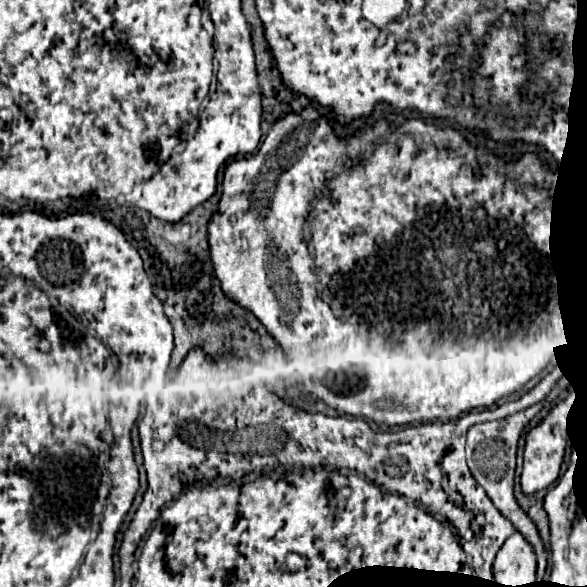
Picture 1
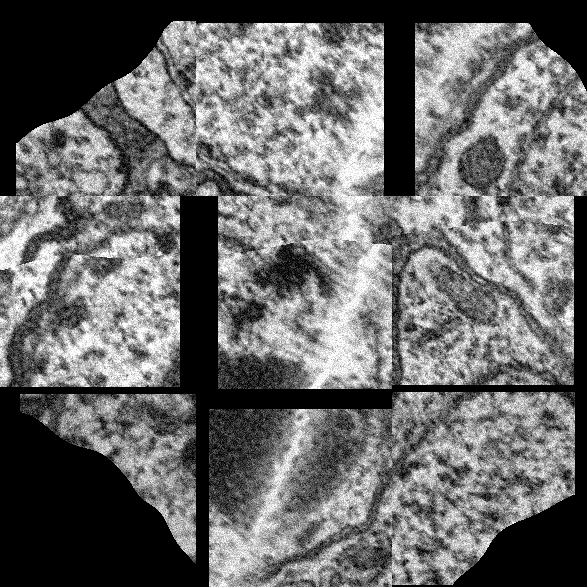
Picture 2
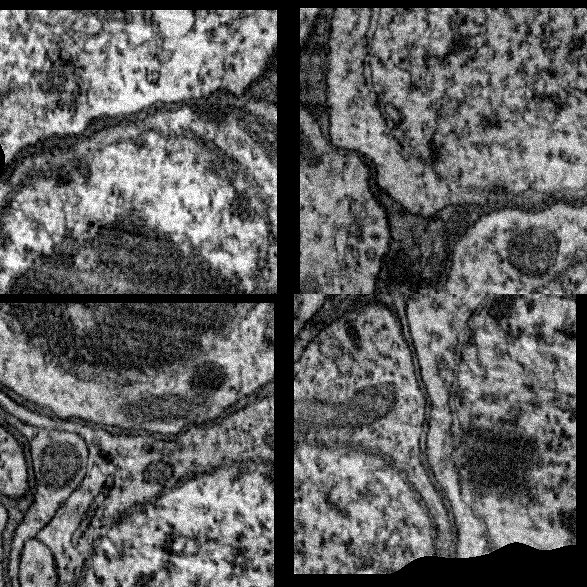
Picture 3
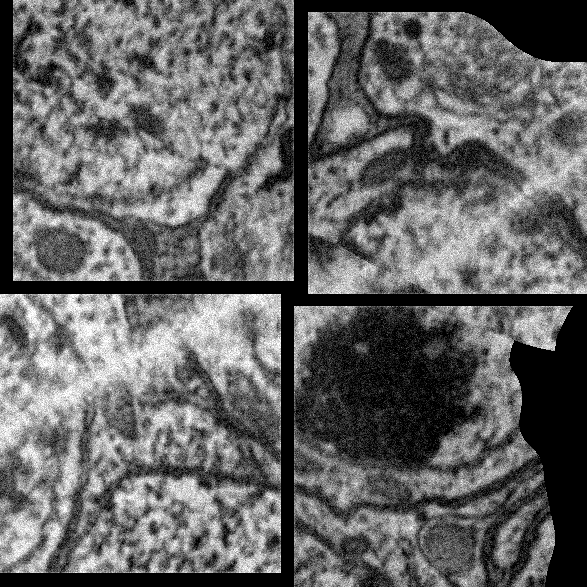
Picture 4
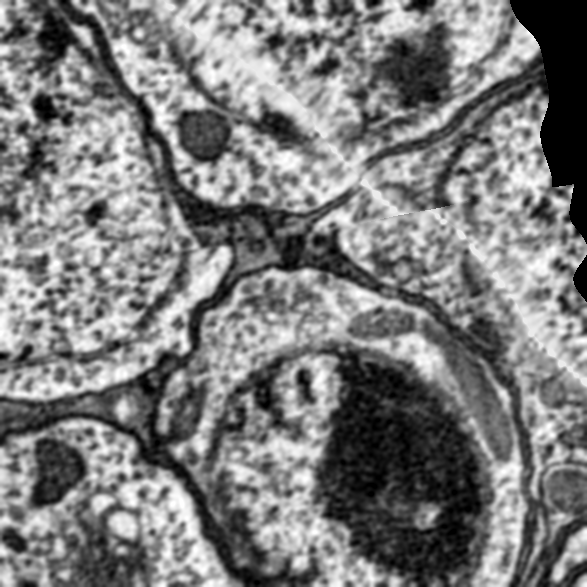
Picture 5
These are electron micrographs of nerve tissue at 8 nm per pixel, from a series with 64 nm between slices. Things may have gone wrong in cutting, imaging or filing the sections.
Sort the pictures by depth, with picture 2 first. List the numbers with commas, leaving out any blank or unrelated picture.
2, 4, 5, 3, 1

